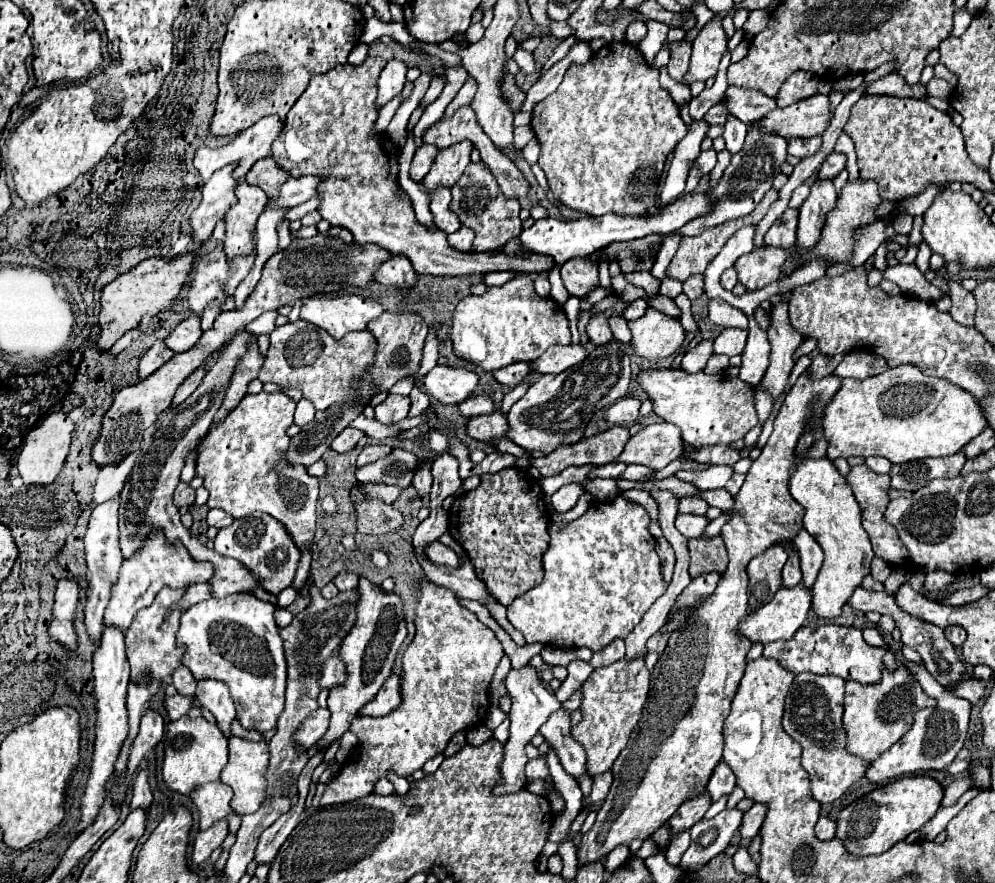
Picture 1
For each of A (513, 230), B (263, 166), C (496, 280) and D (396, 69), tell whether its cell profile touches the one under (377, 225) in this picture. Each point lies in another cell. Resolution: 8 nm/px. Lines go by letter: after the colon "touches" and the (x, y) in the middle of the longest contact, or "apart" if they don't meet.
A: touches (498, 248)
B: touches (279, 166)
C: touches (501, 271)
D: touches (377, 86)

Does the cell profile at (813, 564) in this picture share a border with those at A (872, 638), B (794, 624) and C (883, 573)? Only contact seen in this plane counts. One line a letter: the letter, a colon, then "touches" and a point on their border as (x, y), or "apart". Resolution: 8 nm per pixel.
A: apart
B: touches (806, 588)
C: apart

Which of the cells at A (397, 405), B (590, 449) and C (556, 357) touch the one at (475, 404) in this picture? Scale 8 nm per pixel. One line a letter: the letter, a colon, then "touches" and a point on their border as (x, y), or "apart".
A: apart
B: apart
C: apart

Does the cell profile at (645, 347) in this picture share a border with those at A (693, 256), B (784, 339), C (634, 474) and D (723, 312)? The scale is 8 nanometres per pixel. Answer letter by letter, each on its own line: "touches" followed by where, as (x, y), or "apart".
A: apart
B: apart
C: apart
D: apart

